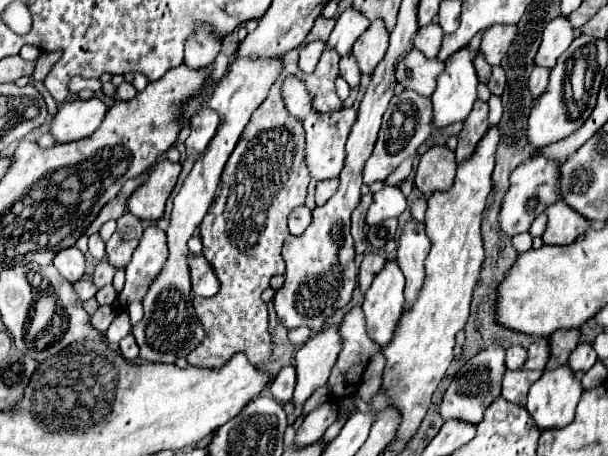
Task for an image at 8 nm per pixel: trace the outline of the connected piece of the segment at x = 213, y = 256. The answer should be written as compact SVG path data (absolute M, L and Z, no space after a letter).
M317 17L313 29L305 37L303 45L291 49L283 57L283 67L277 83L271 87L267 99L257 107L251 121L247 123L235 151L231 153L225 171L221 175L221 183L217 195L209 207L209 213L199 225L201 241L203 241L203 255L213 265L221 289L217 295L209 299L193 299L193 307L197 311L199 321L207 329L207 337L203 345L187 355L189 365L201 369L221 369L229 359L237 353L243 353L251 365L265 367L271 351L273 341L269 335L269 319L267 319L267 305L261 301L261 293L269 289L269 281L273 275L285 273L285 263L281 257L281 247L287 239L287 219L293 209L301 207L307 197L307 167L303 167L303 149L305 137L303 127L297 119L285 113L279 97L279 85L285 75L299 77L313 97L315 111L339 111L341 99L335 93L335 77L339 55L331 49L325 49L315 71L303 73L297 65L299 51L311 41L327 41L335 25L335 19Z

